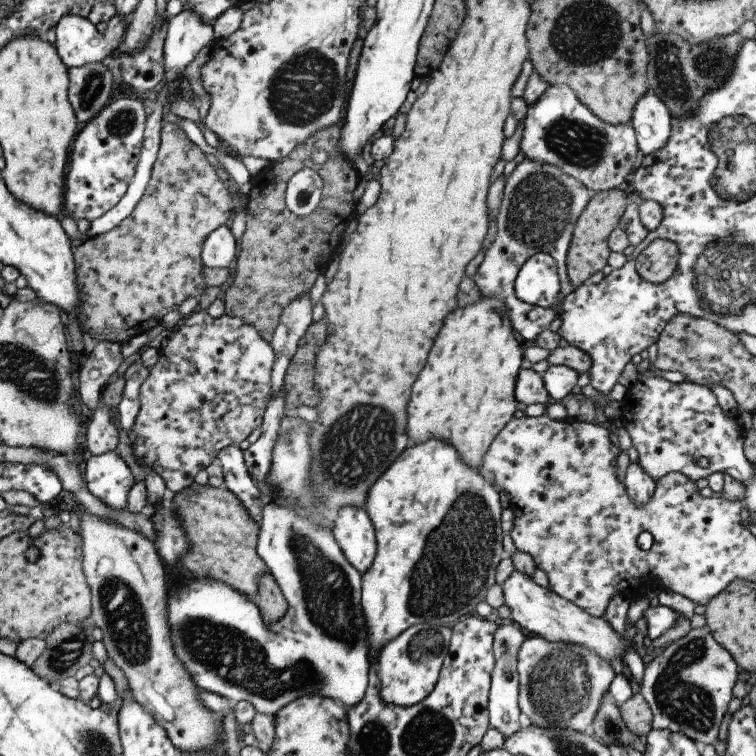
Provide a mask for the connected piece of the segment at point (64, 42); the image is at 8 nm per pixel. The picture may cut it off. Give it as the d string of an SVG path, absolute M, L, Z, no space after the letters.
M116 13L109 20L106 31L100 33L98 29L96 29L96 25L92 24L87 17L73 14L64 15L54 27L56 41L53 45L56 47L60 58L68 68L78 68L83 64L100 61L111 62L115 52L118 51L121 46L121 40L128 26L127 20L128 18L124 18L122 15Z

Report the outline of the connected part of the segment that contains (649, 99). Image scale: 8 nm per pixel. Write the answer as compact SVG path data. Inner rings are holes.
M652 90L634 105L630 124L635 130L638 149L644 156L663 147L671 133L671 112Z

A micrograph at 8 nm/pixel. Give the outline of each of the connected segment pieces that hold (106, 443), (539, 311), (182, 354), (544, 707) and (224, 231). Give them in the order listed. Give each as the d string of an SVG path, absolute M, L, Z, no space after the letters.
M100 403L92 413L90 424L84 426L85 446L93 456L114 451L120 440L118 428L110 422L109 407Z
M525 158L514 168L505 182L504 198L496 219L495 241L486 250L484 260L472 278L482 297L476 304L458 308L456 312L448 314L432 346L428 362L412 386L414 390L408 402L408 424L406 424L406 434L410 438L411 445L419 445L432 439L448 443L455 447L460 458L470 468L480 472L483 456L490 443L517 410L515 382L521 369L523 355L520 344L514 336L514 330L517 330L524 340L534 340L543 330L548 329L552 319L558 316L556 308L545 309L520 300L515 293L516 277L526 260L537 252L547 252L557 264L561 299L575 289L567 275L567 252L577 217L586 208L593 195L594 193L579 180L568 176L558 167Z
M197 309L187 316L182 316L177 324L176 328L170 330L166 344L162 344L158 349L159 360L150 368L149 375L140 387L140 410L132 428L127 432L137 463L142 468L147 469L147 472L154 469L159 473L164 479L164 484L167 485L168 492L175 492L175 494L194 485L196 474L200 470L208 468L223 448L238 447L240 442L244 442L252 434L253 430L261 427L265 408L271 399L271 370L275 361L275 352L272 345L263 336L260 336L260 333L250 323L240 317L231 317L224 314L221 317L214 318L208 314L207 310Z
M526 634L525 641L521 644L517 654L517 675L519 676L519 709L528 716L532 725L537 727L544 727L547 729L572 729L572 732L579 733L591 733L590 726L592 726L593 721L596 720L596 713L600 710L601 701L603 697L608 693L611 682L615 677L614 670L611 664L600 658L599 654L596 654L593 650L590 650L584 645L577 645L572 643L563 643L546 640L544 637L538 635Z
M229 224L219 226L213 230L204 241L201 259L208 268L228 267L236 258L236 239L230 231Z

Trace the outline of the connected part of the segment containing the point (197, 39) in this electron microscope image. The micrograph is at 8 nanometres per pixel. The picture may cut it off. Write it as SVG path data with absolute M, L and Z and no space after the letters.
M184 7L180 13L175 16L169 16L167 24L164 51L165 72L169 70L178 70L181 77L184 76L186 66L196 58L196 55L204 46L214 43L214 31L212 24L203 22L201 16L195 13L190 7Z

